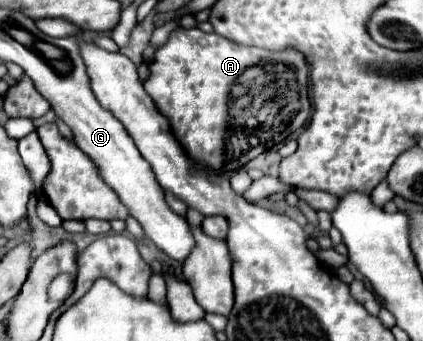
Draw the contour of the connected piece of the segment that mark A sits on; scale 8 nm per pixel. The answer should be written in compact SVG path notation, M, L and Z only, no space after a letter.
M177 28L171 32L165 46L155 52L155 62L149 64L151 76L145 82L145 92L157 104L157 110L169 120L171 132L185 148L191 160L213 172L235 172L259 154L271 150L299 130L311 116L307 94L309 68L305 58L295 50L269 52L233 44L219 34L205 34L199 28Z

